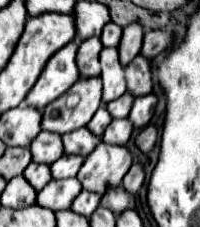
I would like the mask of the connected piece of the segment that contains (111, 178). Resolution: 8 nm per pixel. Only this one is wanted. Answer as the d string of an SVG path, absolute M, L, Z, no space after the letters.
M99 143L93 153L87 155L83 167L77 173L83 189L103 195L109 187L121 185L121 179L131 167L131 153L127 147Z

